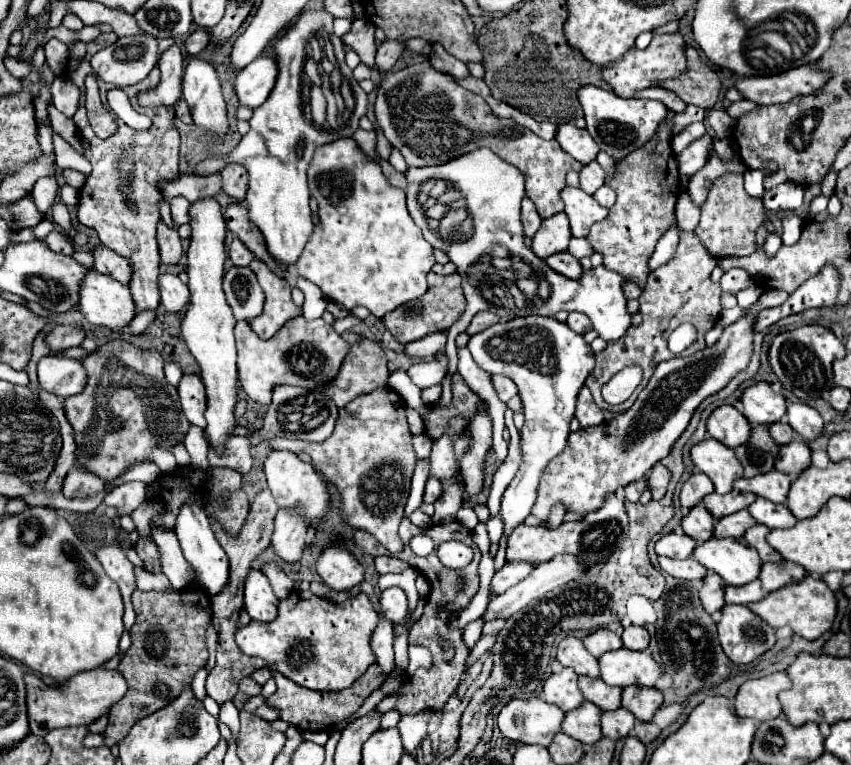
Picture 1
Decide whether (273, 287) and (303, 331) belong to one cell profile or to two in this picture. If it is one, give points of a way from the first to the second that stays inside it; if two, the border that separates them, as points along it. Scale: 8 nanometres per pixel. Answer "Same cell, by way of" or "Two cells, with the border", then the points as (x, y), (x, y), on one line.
Two cells, with the border (249, 322), (252, 330), (260, 338), (268, 339), (274, 337), (274, 334), (279, 329), (282, 329), (286, 322), (301, 315)

